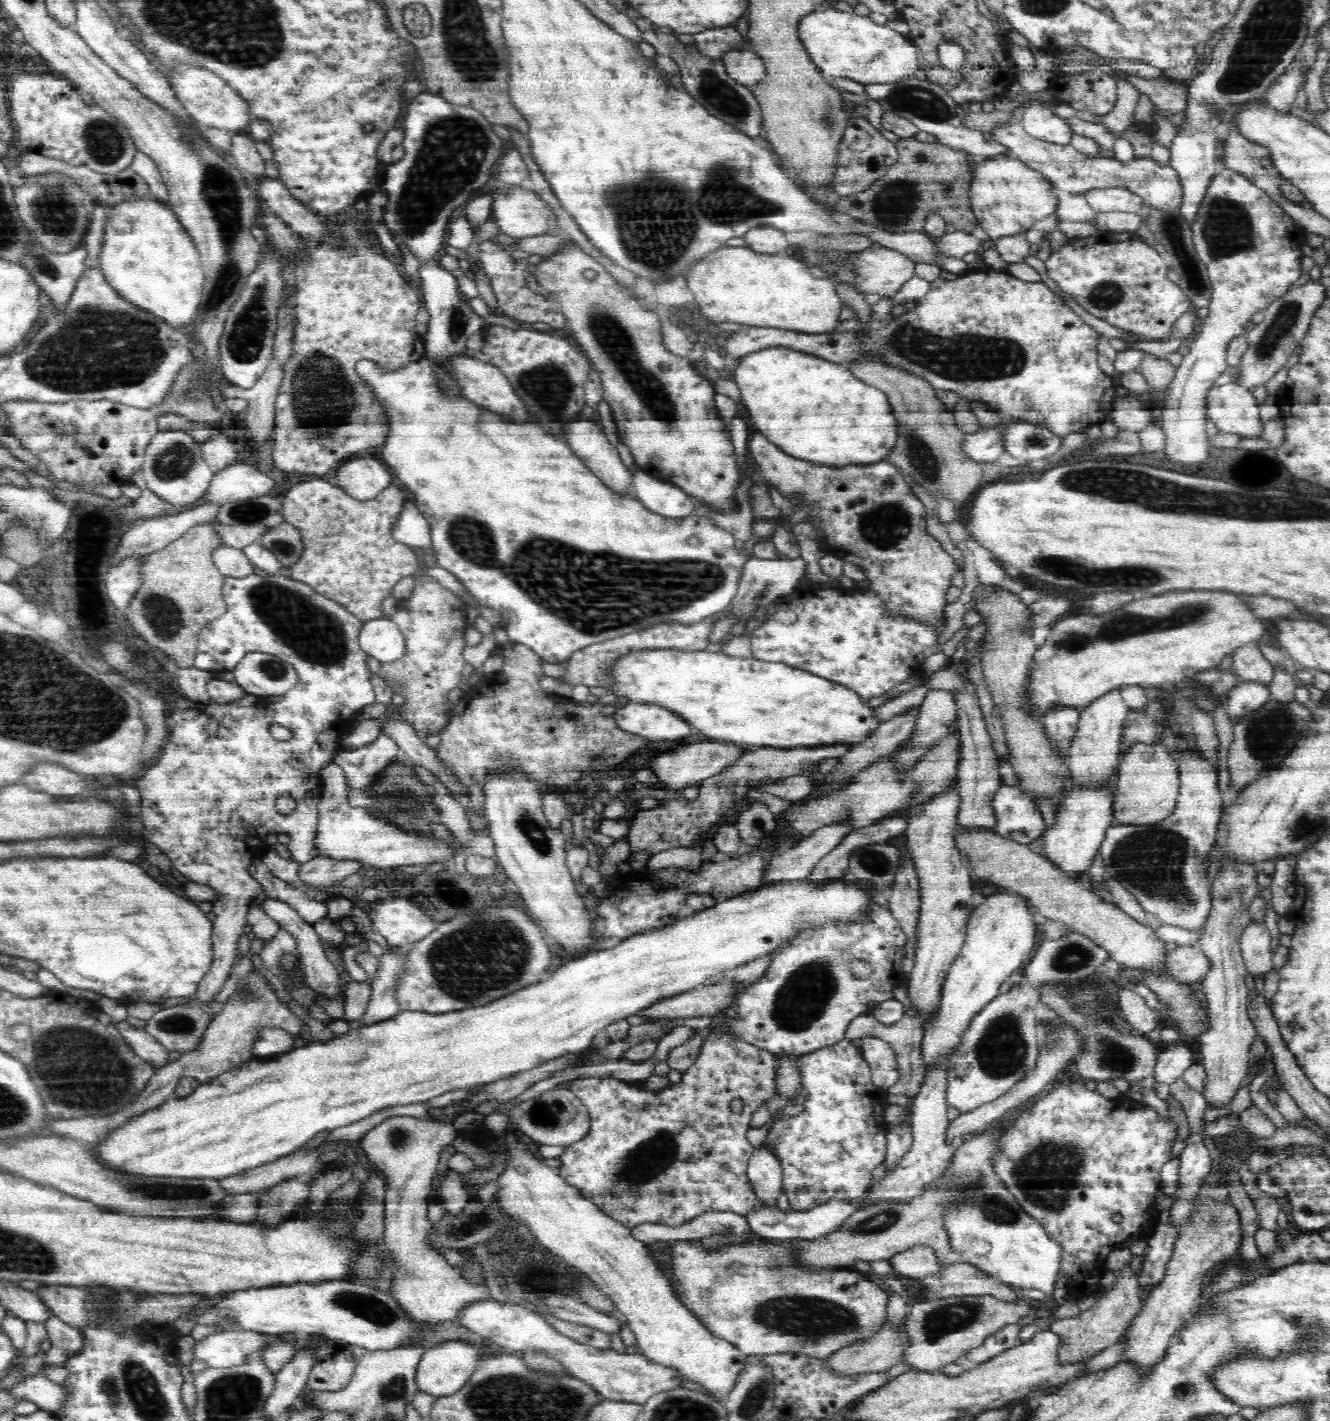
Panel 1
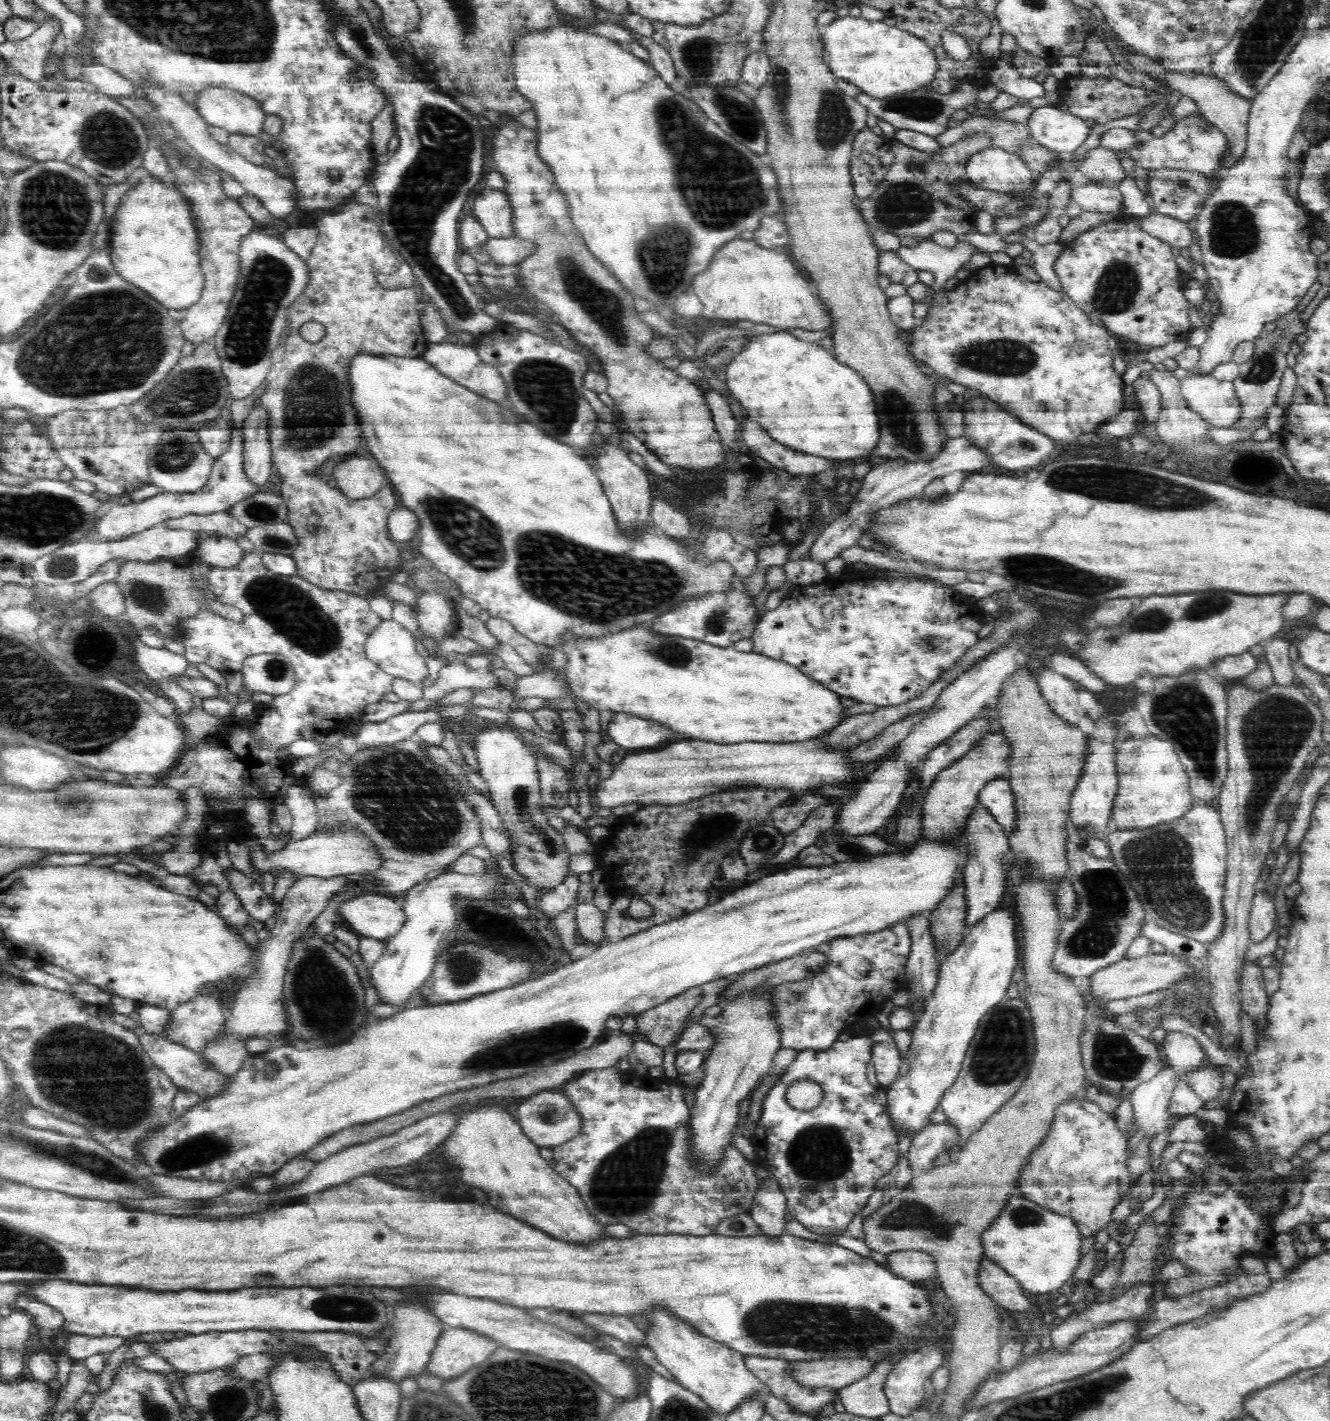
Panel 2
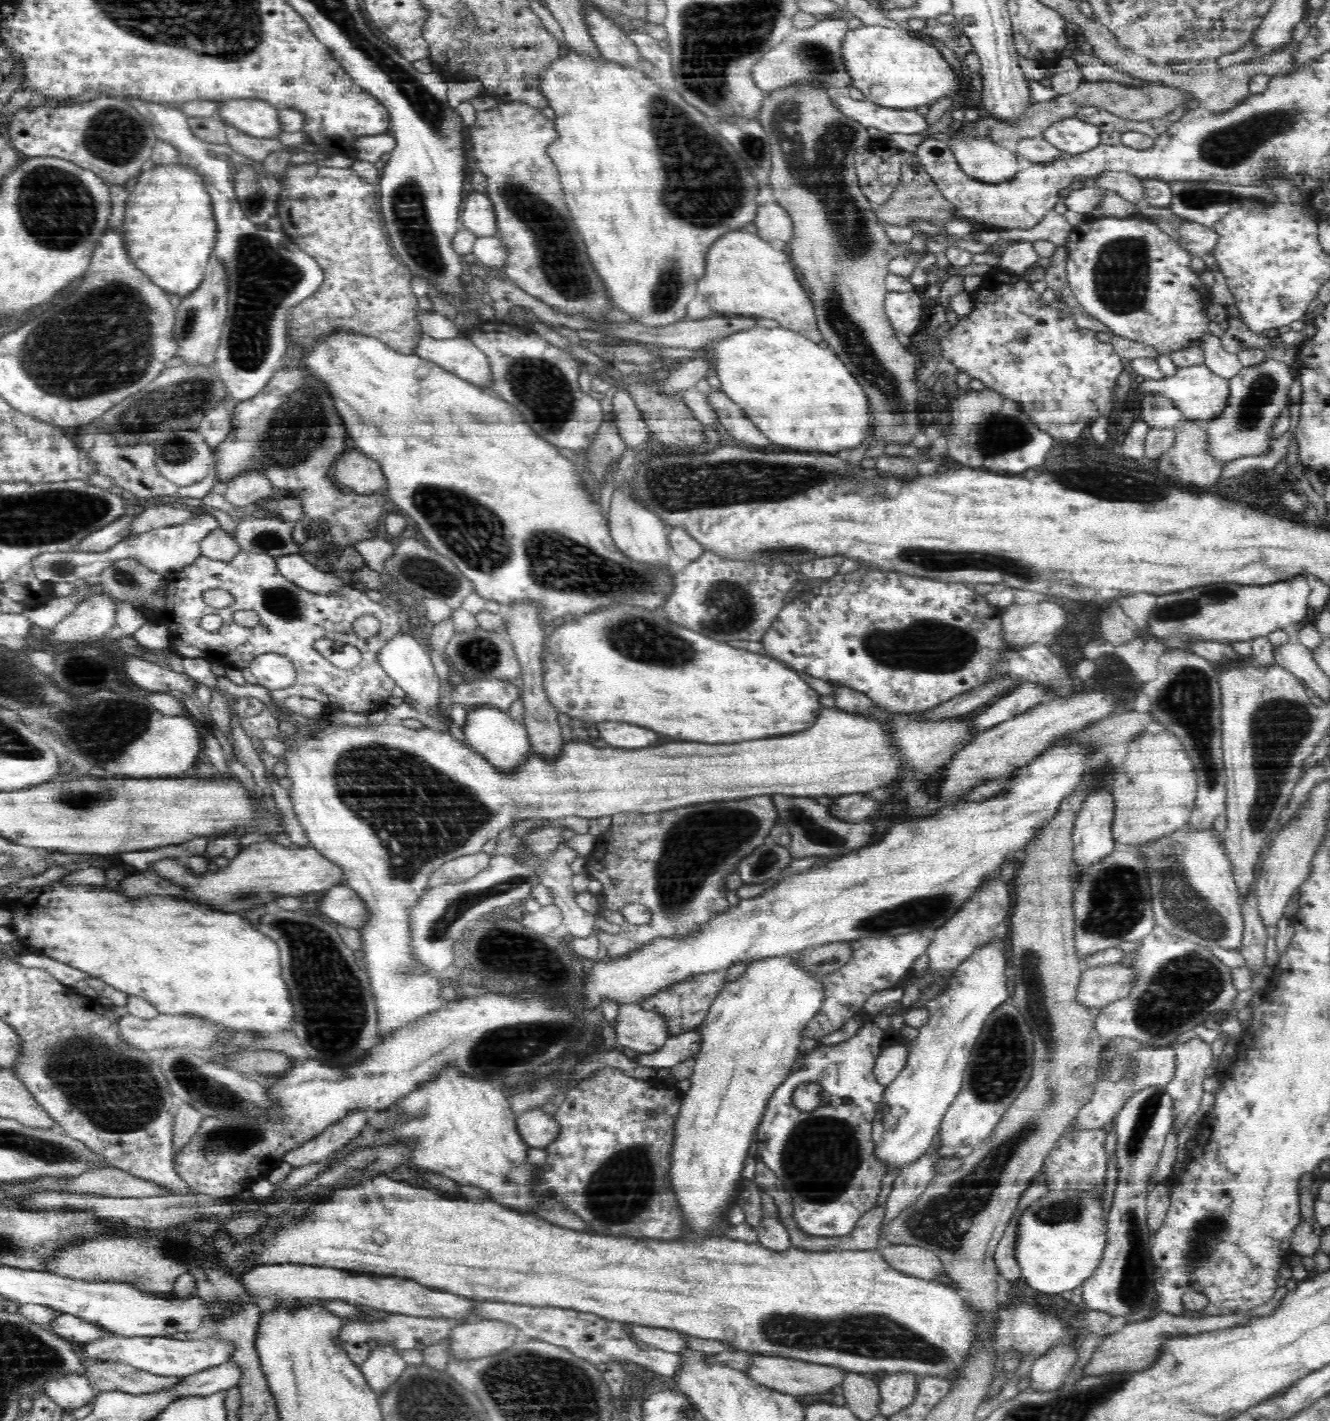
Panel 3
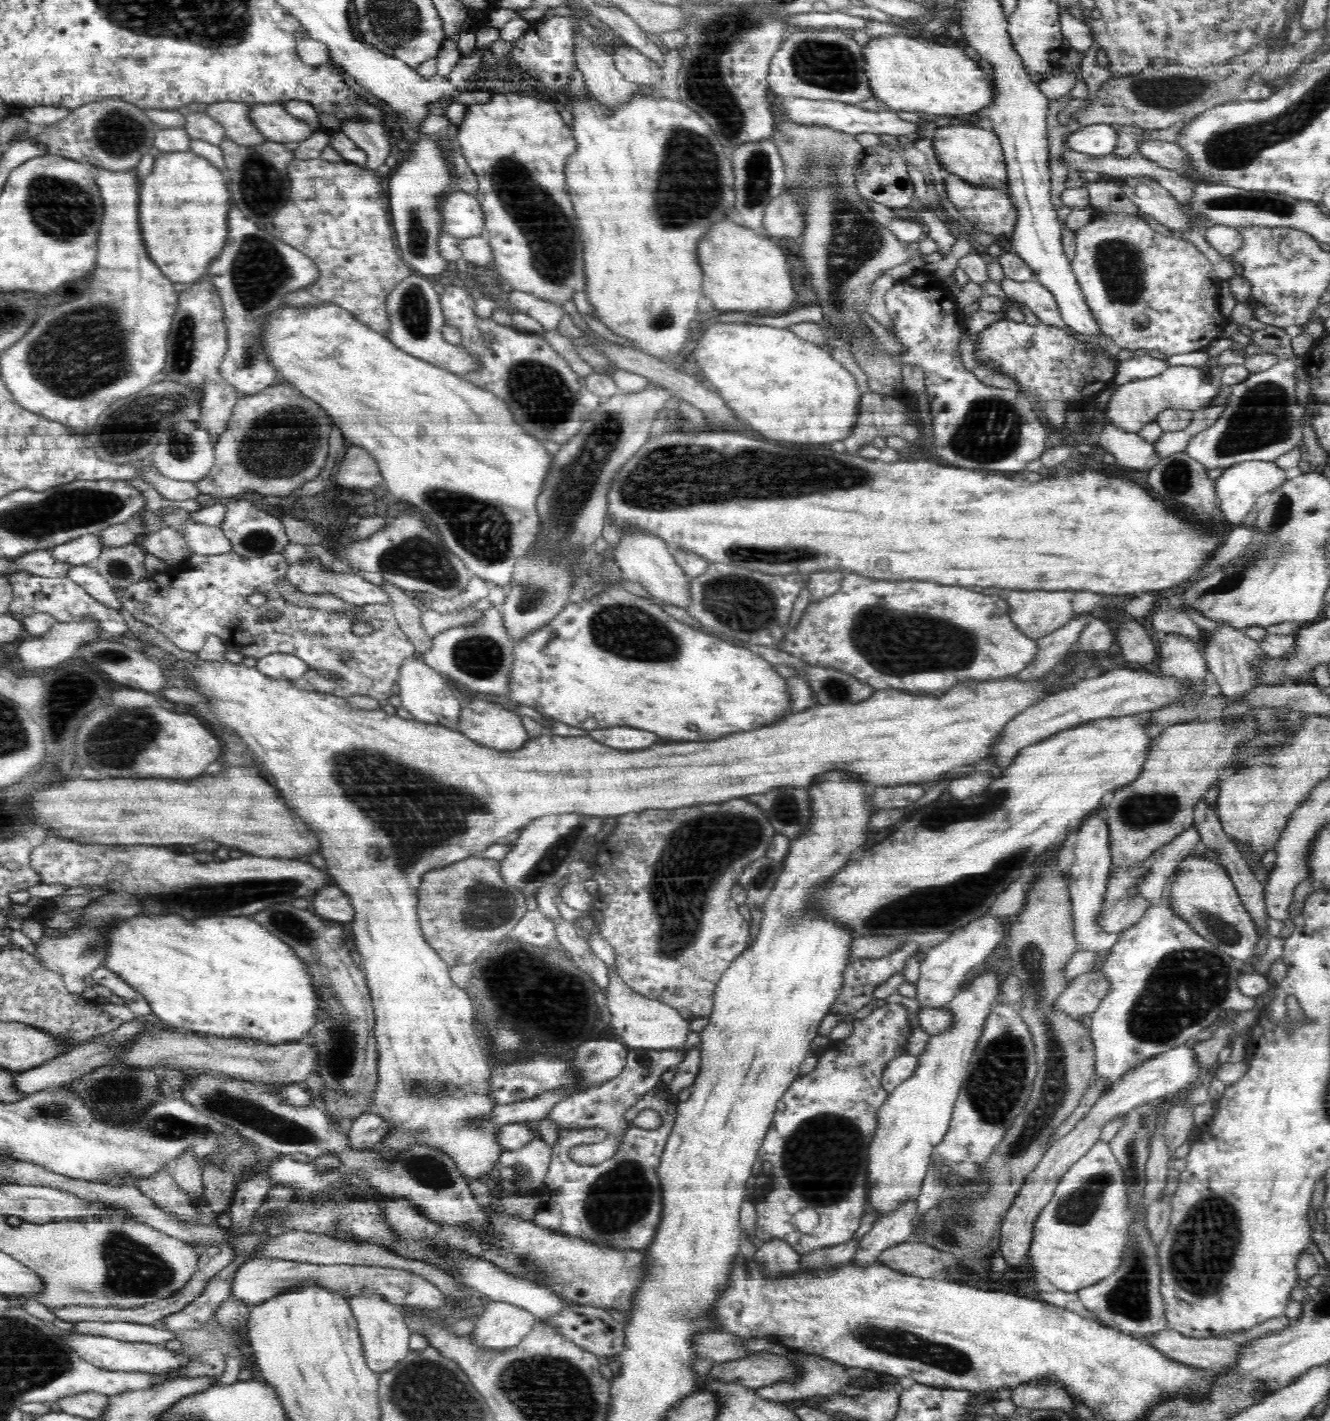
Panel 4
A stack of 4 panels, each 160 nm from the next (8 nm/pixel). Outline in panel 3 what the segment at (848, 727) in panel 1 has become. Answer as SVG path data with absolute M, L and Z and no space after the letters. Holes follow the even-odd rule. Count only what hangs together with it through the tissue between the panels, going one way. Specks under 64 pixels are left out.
M616 604L616 608L598 610L588 616L570 619L558 623L553 633L545 638L543 644L543 687L549 698L550 704L557 712L568 714L570 718L587 722L630 722L644 728L652 728L654 732L666 734L676 740L696 740L706 744L722 744L722 742L742 742L742 740L756 740L766 736L780 736L780 734L792 734L811 727L819 718L822 706L818 704L818 694L804 682L796 671L788 670L788 667L777 661L776 658L764 657L764 655L747 651L746 649L732 648L724 641L717 641L706 637L699 632L672 622L664 622L666 615L659 609L648 612L644 608L632 608L630 604Z

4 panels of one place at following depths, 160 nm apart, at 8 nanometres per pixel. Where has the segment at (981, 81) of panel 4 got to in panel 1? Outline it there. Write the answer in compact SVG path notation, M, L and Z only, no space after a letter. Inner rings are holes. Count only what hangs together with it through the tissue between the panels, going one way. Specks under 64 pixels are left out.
M830 8L825 12L805 14L798 25L798 36L812 63L826 80L850 78L863 85L892 84L915 76L922 68L918 63L918 47L908 37L888 26L880 26L869 17L840 12Z

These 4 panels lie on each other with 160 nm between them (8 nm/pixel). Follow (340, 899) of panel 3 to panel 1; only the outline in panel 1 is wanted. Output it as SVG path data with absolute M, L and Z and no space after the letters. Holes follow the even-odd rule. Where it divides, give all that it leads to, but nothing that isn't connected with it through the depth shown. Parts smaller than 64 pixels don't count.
M387 895L385 899L372 901L371 906L373 912L369 916L369 919L372 922L372 930L378 932L378 934L382 934L386 938L385 942L388 942L389 945L396 947L398 945L410 946L410 944L428 936L437 928L438 923L433 917L410 903L408 896L394 898Z

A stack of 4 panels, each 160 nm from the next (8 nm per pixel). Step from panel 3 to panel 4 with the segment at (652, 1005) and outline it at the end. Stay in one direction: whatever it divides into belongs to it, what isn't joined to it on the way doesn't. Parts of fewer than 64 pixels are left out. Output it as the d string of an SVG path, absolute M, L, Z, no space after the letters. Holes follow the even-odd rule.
M748 798L730 799L724 804L700 804L688 806L678 810L650 810L650 812L628 813L616 817L616 830L606 839L598 843L596 854L589 862L592 863L592 879L598 882L599 889L595 895L590 896L590 909L588 913L596 921L600 934L610 943L616 953L618 974L622 981L638 994L645 998L658 1000L667 1006L672 1006L687 1022L709 1016L715 1000L715 991L721 976L739 958L740 953L747 947L750 940L750 925L744 916L738 913L738 903L731 897L731 891L739 882L740 875L754 860L765 856L772 839L777 834L767 815L758 804L750 804Z

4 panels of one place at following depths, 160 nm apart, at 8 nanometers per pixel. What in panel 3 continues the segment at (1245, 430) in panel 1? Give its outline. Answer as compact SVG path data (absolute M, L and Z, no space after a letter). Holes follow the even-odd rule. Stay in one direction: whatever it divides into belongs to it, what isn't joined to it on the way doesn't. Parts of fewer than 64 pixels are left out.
M1204 363L1194 366L1177 367L1175 374L1162 377L1160 380L1145 379L1138 385L1136 400L1142 396L1158 394L1173 401L1174 406L1182 411L1182 416L1187 420L1208 422L1226 408L1229 397L1229 379L1214 374Z

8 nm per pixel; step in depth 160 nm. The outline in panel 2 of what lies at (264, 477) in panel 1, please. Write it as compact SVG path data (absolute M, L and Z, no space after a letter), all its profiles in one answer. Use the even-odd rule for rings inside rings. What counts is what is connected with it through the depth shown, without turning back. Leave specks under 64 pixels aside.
M266 381L262 382L252 396L242 398L242 400L233 400L230 406L231 410L231 443L228 450L220 455L213 464L211 476L204 488L200 488L198 492L174 494L165 492L152 498L144 499L141 502L130 502L128 505L116 504L110 508L110 512L106 514L97 523L99 541L118 541L127 538L130 535L148 530L149 528L161 526L166 520L170 518L180 518L186 514L210 514L214 512L226 511L237 504L240 499L247 498L252 494L260 492L261 488L250 481L244 472L243 461L243 444L244 437L242 437L242 424L248 418L248 414L254 406L258 395L262 394L266 388Z

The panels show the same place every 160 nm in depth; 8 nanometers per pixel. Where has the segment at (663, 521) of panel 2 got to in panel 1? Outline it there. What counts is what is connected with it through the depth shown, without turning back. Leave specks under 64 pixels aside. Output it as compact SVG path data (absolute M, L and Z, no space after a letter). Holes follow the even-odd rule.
M642 470L633 476L634 496L646 509L664 517L682 518L693 515L696 500L682 488L662 481Z

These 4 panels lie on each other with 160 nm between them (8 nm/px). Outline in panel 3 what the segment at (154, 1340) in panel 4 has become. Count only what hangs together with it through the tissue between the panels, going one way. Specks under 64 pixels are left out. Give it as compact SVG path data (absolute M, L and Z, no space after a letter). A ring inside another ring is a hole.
M70 1313L58 1316L54 1322L50 1322L48 1328L71 1342L91 1343L107 1337L106 1332L96 1326L96 1323L89 1323L88 1320L80 1319Z

